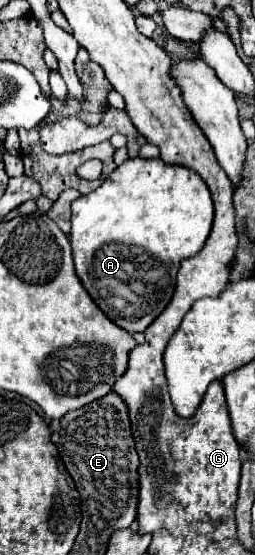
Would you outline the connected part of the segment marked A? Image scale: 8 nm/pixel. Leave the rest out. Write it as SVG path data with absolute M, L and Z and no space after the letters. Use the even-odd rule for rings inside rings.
M130 158L124 164L120 164L108 178L106 182L96 188L94 192L90 192L88 196L80 196L78 200L72 202L72 230L70 230L70 246L72 246L72 258L74 258L74 268L76 268L76 276L80 278L82 286L86 288L86 292L92 296L92 300L98 304L98 308L120 328L124 328L126 332L134 334L134 332L144 332L168 306L172 294L174 294L174 284L176 284L176 272L180 268L180 262L184 258L190 258L194 254L200 252L200 248L204 246L208 234L210 234L210 226L212 226L212 218L214 218L214 206L212 206L212 198L210 198L210 190L206 186L206 182L190 168L178 166L178 164L164 164L160 158L152 158L152 160L144 160L144 158Z

